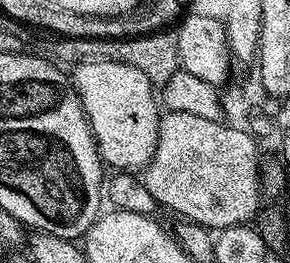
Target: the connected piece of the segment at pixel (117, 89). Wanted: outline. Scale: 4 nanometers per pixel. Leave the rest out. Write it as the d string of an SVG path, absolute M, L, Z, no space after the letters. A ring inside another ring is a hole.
M83 62L72 69L71 83L89 119L102 161L113 170L144 169L155 154L161 121L159 100L153 97L155 86L147 74L135 66L123 66L123 62Z

